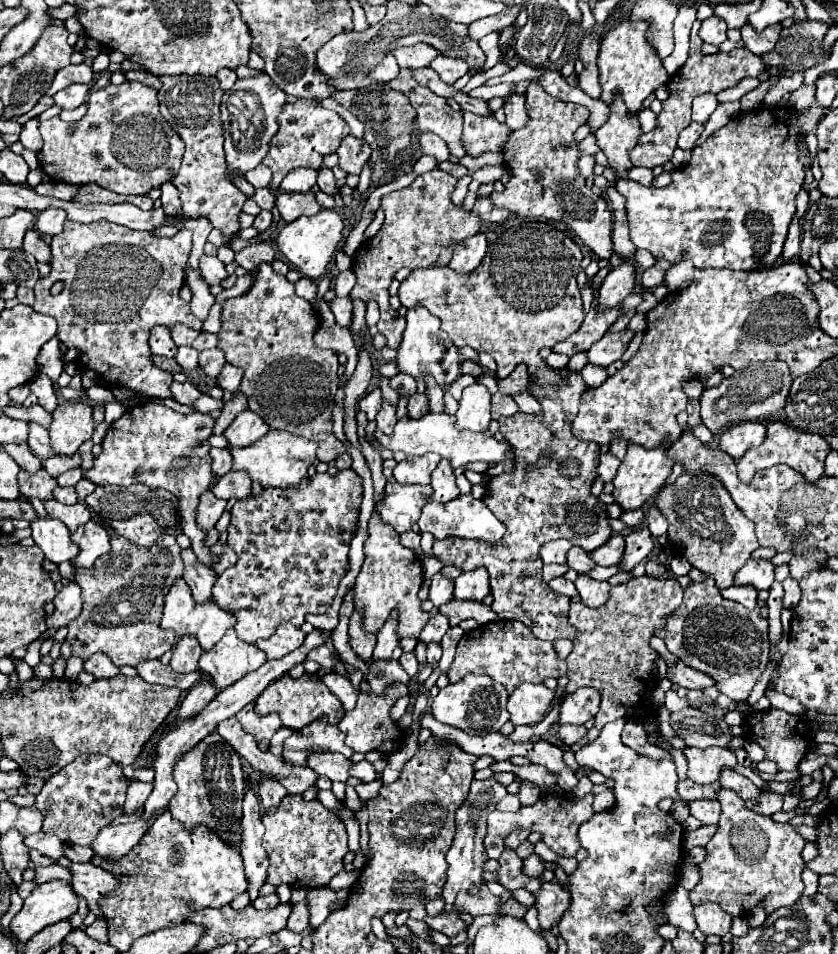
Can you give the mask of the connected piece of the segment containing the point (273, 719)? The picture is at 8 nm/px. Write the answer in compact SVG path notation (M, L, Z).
M253 702L247 704L235 718L241 722L243 730L247 730L247 734L255 736L257 742L261 740L271 740L273 734L281 728L281 720L277 714L269 714L269 716L257 716L253 712Z

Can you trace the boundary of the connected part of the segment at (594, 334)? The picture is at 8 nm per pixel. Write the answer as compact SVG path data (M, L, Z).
M595 292L593 308L591 308L591 312L585 316L583 326L581 326L575 334L571 334L571 338L555 344L555 346L553 346L555 352L573 356L573 354L579 352L579 350L587 350L593 342L597 342L597 340L607 332L607 328L617 320L619 308L611 308L611 310L605 310L603 314L597 314L597 312L595 312L595 306L597 306L597 292Z

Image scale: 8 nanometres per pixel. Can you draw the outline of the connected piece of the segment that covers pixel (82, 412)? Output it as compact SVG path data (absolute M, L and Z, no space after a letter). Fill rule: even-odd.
M61 402L53 410L53 422L49 426L49 438L51 438L51 450L57 456L73 456L79 446L91 438L93 434L93 418L91 418L91 406L83 402Z

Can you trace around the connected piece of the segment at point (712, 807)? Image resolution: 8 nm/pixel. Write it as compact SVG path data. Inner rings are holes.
M695 800L689 804L691 814L701 820L705 826L707 824L717 824L719 822L719 814L721 814L721 806L717 800Z

